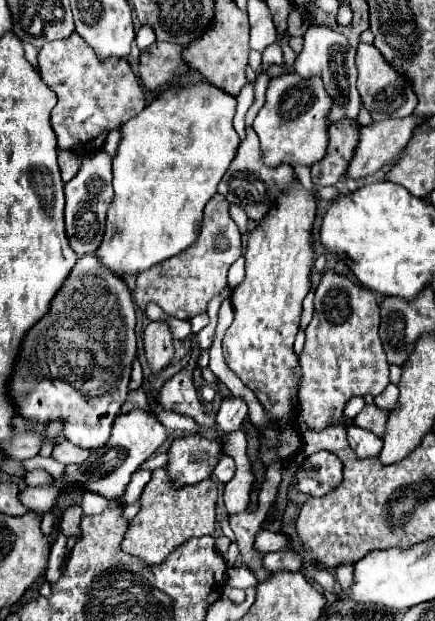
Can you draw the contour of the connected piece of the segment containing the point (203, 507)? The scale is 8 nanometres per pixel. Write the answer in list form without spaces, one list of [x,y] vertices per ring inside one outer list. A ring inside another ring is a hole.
[[[155,469],[151,481],[141,493],[141,511],[131,521],[131,527],[123,537],[121,549],[147,563],[161,563],[187,539],[215,533],[215,501],[217,483],[213,479],[177,489],[171,483],[167,469]]]

